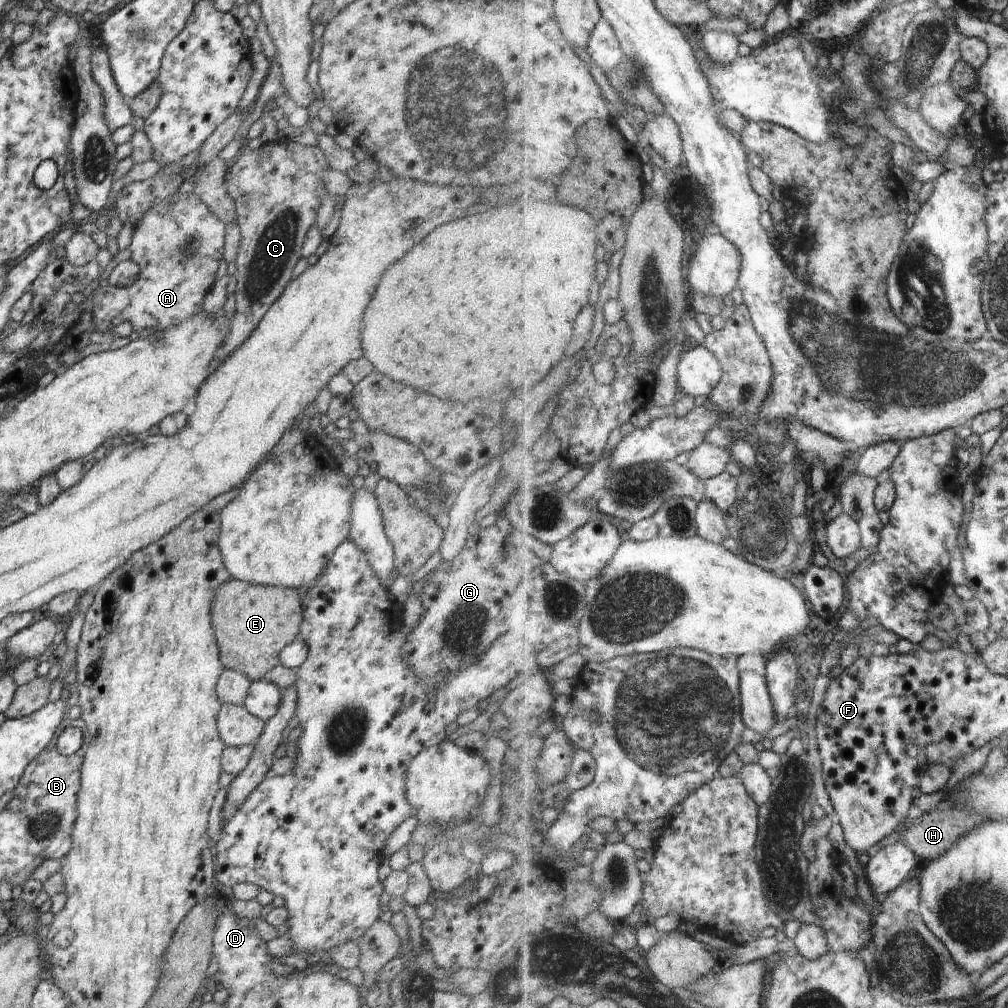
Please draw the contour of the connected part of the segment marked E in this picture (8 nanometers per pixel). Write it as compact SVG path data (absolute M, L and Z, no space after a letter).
M240 580L224 582L212 601L210 618L216 646L224 669L232 669L248 676L250 680L261 679L281 662L286 646L300 632L303 621L301 591L294 588L246 584Z

